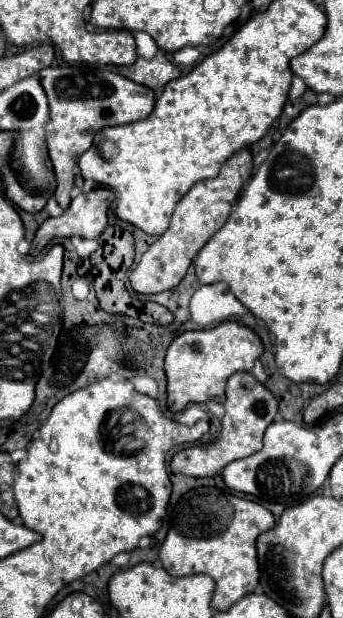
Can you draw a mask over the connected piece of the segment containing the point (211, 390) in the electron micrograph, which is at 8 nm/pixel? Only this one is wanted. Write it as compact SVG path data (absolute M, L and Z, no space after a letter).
M221 322L207 330L193 330L179 334L167 348L167 400L169 409L176 413L191 402L207 402L225 394L225 382L233 372L251 370L255 360L263 354L261 338L239 322Z

